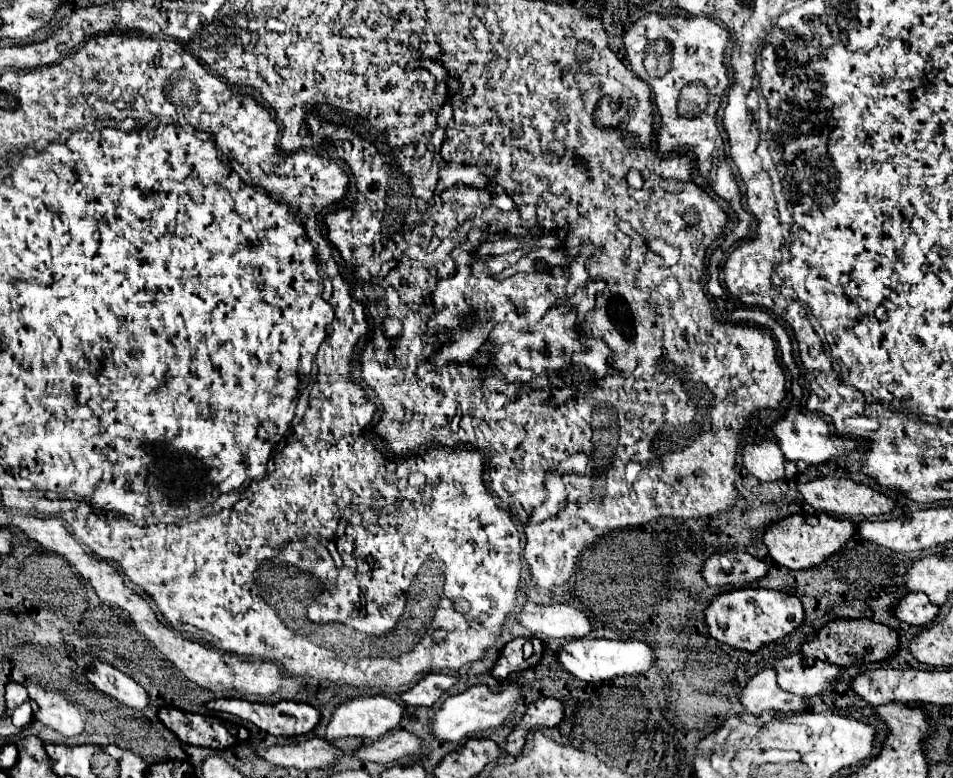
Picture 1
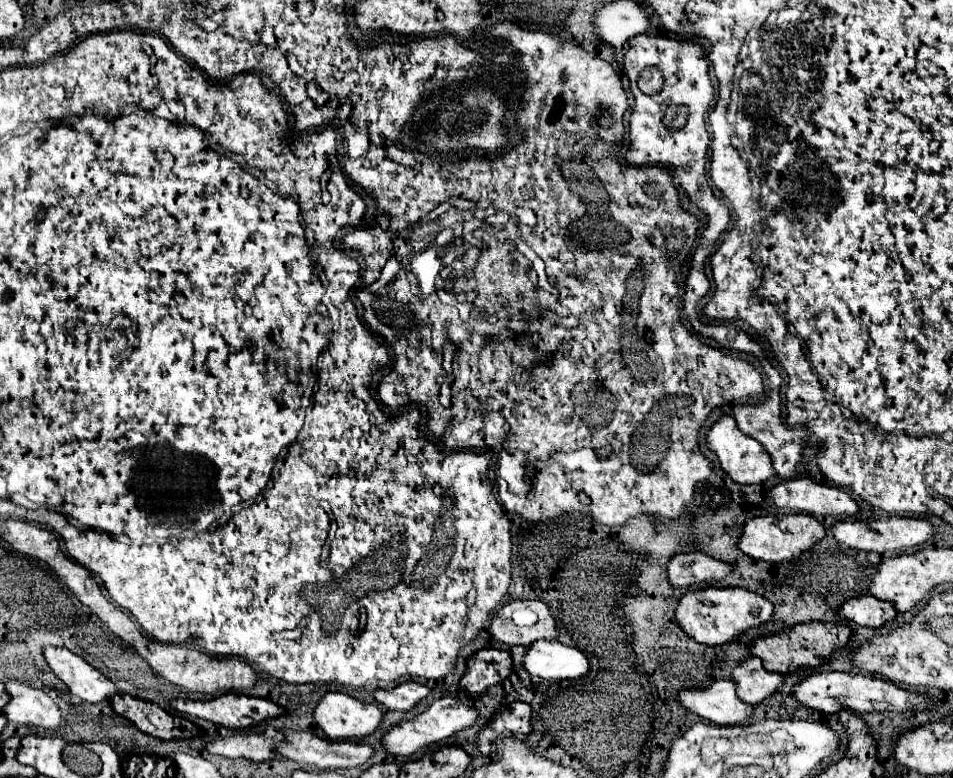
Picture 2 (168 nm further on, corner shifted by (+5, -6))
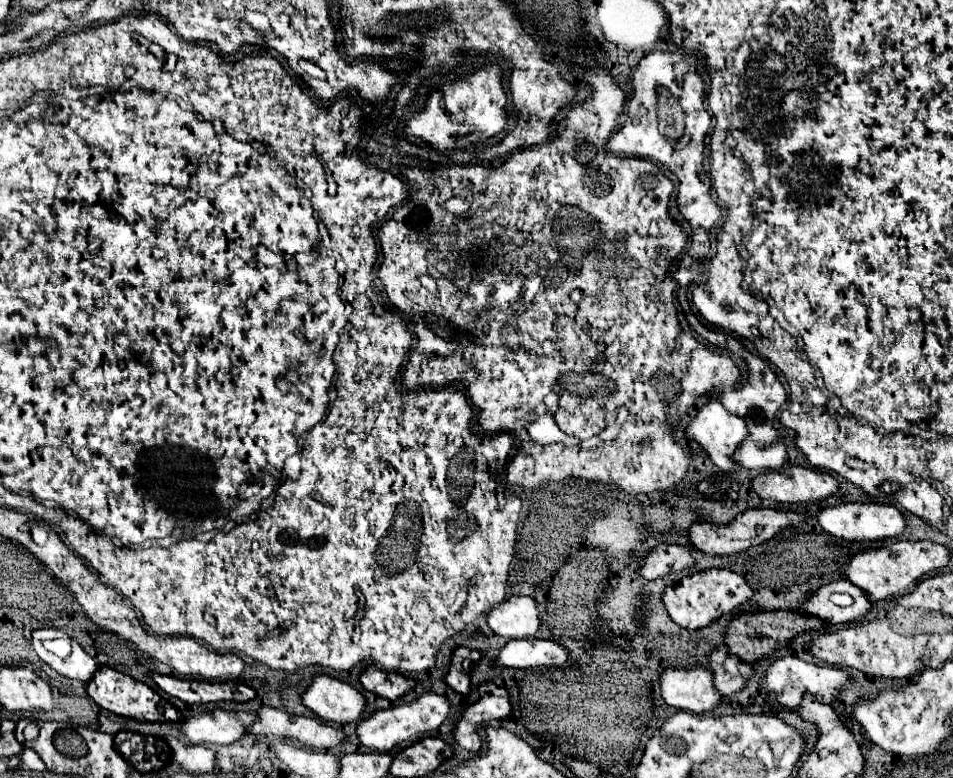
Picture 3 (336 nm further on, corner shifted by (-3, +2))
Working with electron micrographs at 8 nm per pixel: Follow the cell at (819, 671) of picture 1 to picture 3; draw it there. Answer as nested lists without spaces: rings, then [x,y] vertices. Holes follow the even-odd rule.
[[[723,646],[711,650],[709,670],[713,674],[713,684],[717,692],[723,696],[739,692],[751,674],[751,666],[737,660],[733,654],[723,654]]]

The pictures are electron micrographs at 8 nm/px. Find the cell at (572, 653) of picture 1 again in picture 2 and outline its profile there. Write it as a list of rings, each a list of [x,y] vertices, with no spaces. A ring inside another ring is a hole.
[[[537,640],[529,646],[523,666],[531,676],[547,680],[577,680],[591,672],[587,654],[557,640]]]

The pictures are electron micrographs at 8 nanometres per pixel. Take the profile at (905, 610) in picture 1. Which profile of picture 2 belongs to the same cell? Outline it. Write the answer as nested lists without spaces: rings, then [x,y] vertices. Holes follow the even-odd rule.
[[[861,596],[855,600],[847,600],[843,608],[839,608],[839,616],[845,616],[847,620],[853,620],[859,626],[869,628],[881,628],[889,620],[897,618],[897,610],[893,604],[887,604],[883,600],[877,600],[873,596]]]

